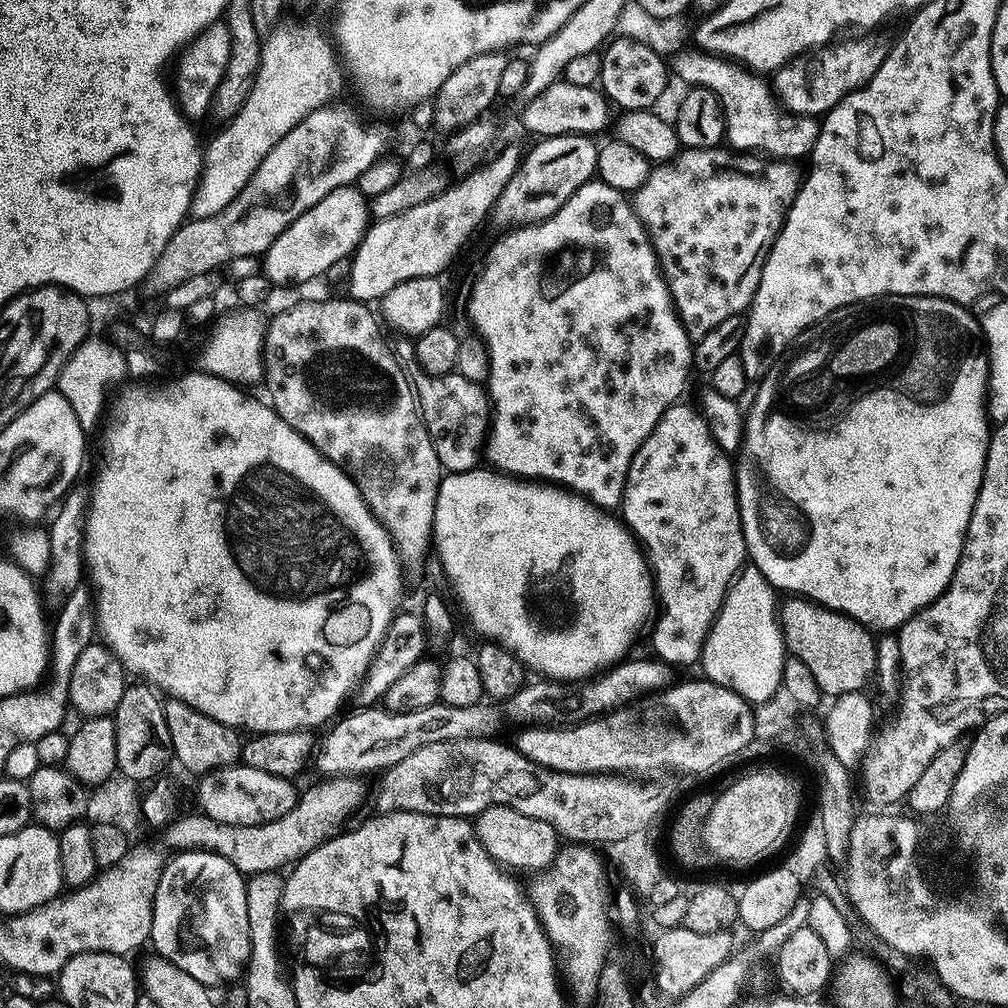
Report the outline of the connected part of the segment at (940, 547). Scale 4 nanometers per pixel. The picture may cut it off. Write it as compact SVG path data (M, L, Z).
M876 392L876 396L868 396L868 400L856 404L848 420L840 422L839 430L832 436L798 434L796 427L788 424L788 420L784 420L784 424L776 420L776 428L780 428L780 432L776 432L772 424L765 424L768 427L768 448L772 448L772 452L768 452L768 460L764 460L764 464L768 464L764 472L772 472L772 480L776 480L772 488L780 488L780 492L788 488L788 500L784 500L784 496L772 496L772 500L760 500L760 504L788 504L788 508L784 508L784 512L780 512L780 508L772 508L772 512L748 512L748 516L752 516L752 524L746 525L744 531L753 541L760 540L760 544L751 545L751 563L762 570L773 589L785 588L788 594L814 600L835 612L844 612L869 630L899 629L901 624L905 624L920 609L933 604L943 592L948 591L948 583L952 580L964 549L964 538L968 535L972 522L972 511L980 498L984 467L990 459L988 424L990 425L990 420L983 407L974 409L968 416L964 406L944 404L933 414L919 399L909 402L900 396L892 396L892 392Z

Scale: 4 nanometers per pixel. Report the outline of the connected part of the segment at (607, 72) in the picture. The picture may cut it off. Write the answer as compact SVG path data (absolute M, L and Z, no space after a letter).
M617 35L615 38L607 41L606 47L602 52L601 72L598 81L599 91L603 92L605 97L607 97L615 107L617 104L620 110L643 112L645 110L655 109L657 107L655 104L663 98L664 91L668 88L668 72L670 76L670 68L669 65L667 68L664 64L667 64L665 57L659 56L650 46L646 46L634 38Z

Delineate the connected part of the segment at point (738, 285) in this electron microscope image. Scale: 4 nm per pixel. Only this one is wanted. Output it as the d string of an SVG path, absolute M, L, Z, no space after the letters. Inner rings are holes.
M703 148L681 151L671 162L657 163L649 171L643 186L634 193L636 216L656 251L676 315L693 342L710 334L718 322L741 315L751 305L760 285L764 264L768 261L768 252L784 225L789 195L794 190L791 188L792 176L788 172L776 172L772 180L764 176L747 176L744 172L727 172L712 165L712 155L711 151Z

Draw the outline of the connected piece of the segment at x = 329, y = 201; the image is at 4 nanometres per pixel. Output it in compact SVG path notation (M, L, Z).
M352 186L336 188L322 202L310 206L263 253L263 275L273 285L304 284L328 272L339 260L347 261L370 225L369 201Z

